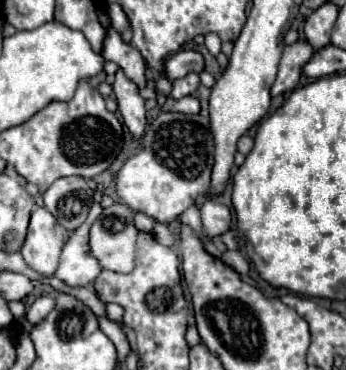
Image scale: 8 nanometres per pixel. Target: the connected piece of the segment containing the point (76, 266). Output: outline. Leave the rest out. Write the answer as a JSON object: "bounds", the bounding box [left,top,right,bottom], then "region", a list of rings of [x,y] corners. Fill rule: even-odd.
{"bounds":[56,202,102,286],"region":[[[95,202],[84,224],[70,234],[62,250],[56,276],[64,280],[68,286],[88,286],[102,272],[102,268],[98,266],[98,260],[90,254],[90,246],[88,246],[88,230],[102,210],[101,205]]]}

